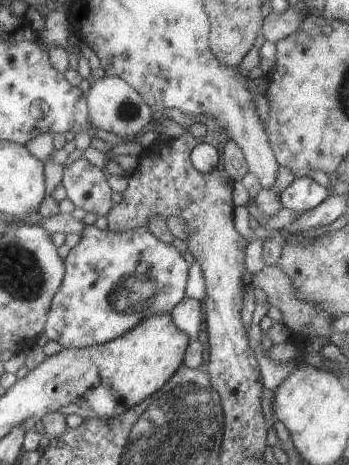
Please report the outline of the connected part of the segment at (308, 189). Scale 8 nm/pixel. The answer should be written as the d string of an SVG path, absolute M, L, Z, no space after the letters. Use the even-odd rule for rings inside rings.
M300 176L292 180L284 191L279 193L283 207L302 214L322 203L331 192L327 187L318 184L310 176Z

